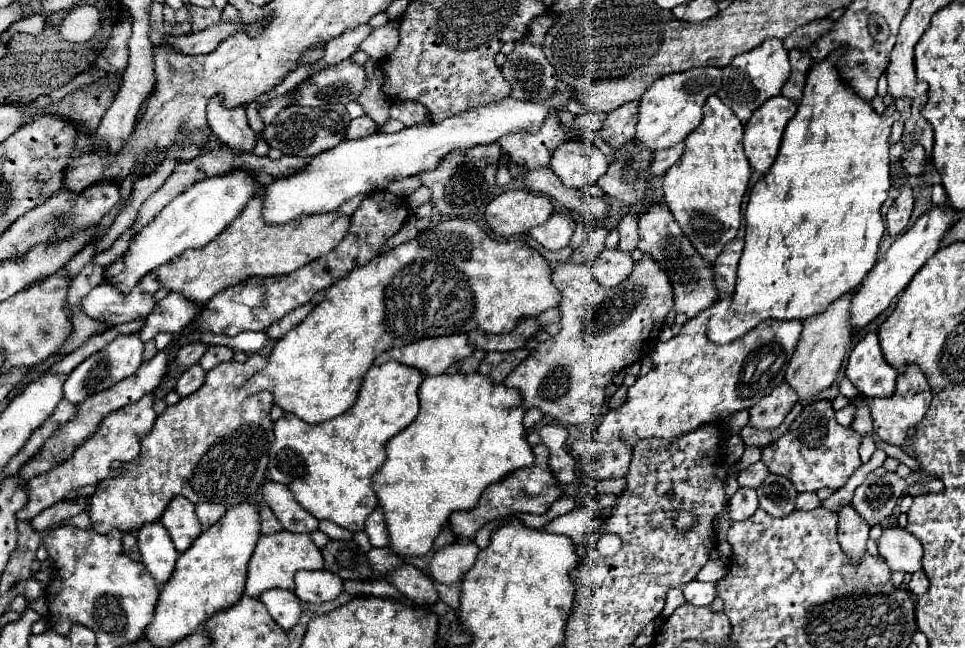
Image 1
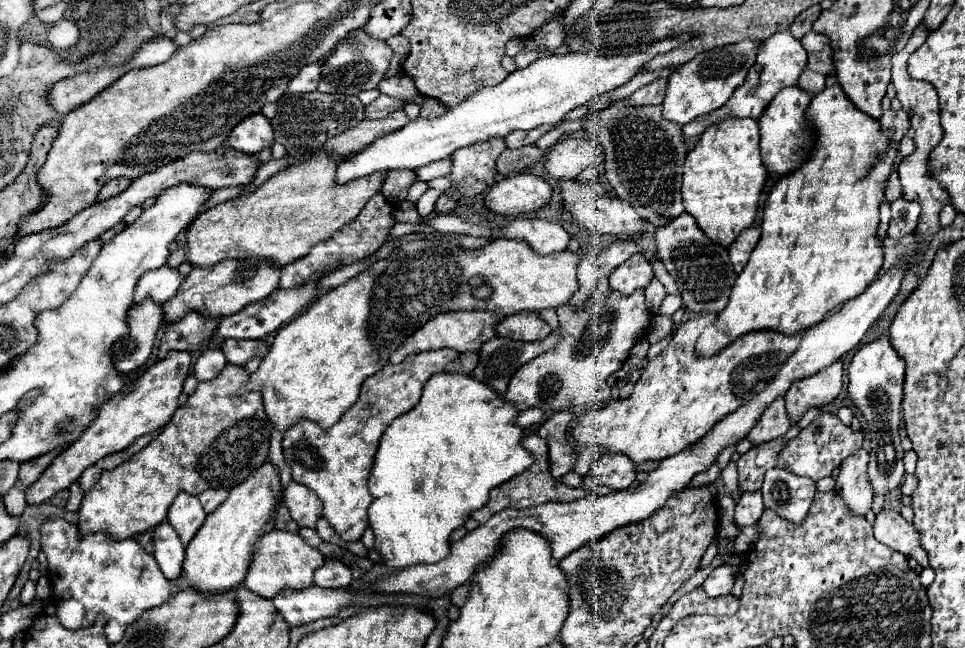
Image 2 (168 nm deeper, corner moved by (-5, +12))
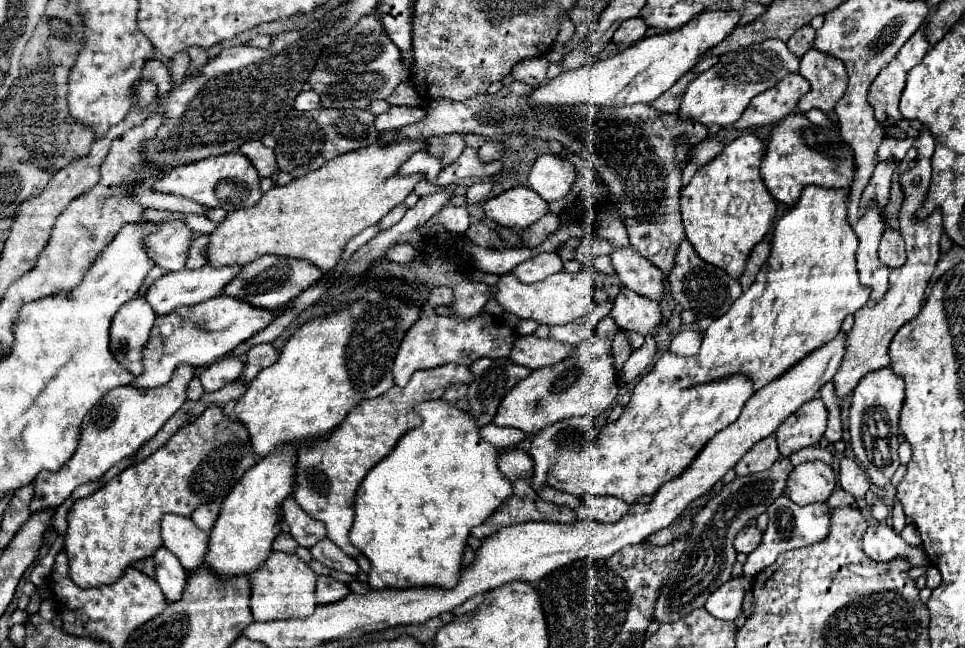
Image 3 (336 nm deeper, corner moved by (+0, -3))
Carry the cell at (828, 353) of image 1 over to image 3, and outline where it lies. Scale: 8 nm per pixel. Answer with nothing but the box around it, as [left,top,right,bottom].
[777,399,827,457]

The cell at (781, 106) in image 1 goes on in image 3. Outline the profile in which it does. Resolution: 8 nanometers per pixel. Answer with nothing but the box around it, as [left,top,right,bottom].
[761,113,853,205]

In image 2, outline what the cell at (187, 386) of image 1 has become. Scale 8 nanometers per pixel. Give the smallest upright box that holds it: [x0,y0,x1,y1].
[194,348,226,382]

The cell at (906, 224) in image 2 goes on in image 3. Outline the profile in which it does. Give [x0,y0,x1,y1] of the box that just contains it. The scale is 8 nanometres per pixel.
[879,229,907,267]

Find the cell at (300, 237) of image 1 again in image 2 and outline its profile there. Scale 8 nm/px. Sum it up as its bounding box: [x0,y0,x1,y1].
[186,152,388,268]

